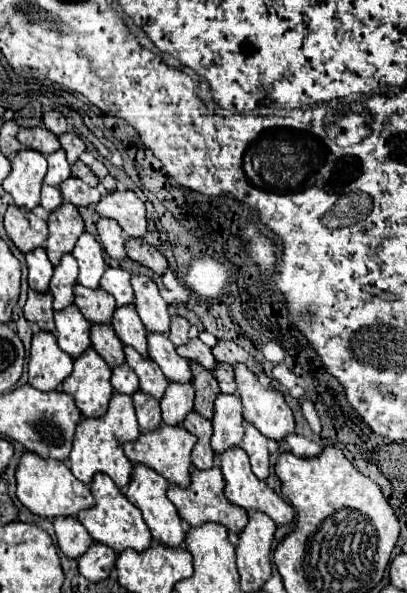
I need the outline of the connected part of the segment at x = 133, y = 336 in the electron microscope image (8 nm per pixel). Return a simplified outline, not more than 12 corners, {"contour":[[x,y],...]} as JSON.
{"contour":[[135,305],[113,313],[113,329],[145,359],[147,329]]}

